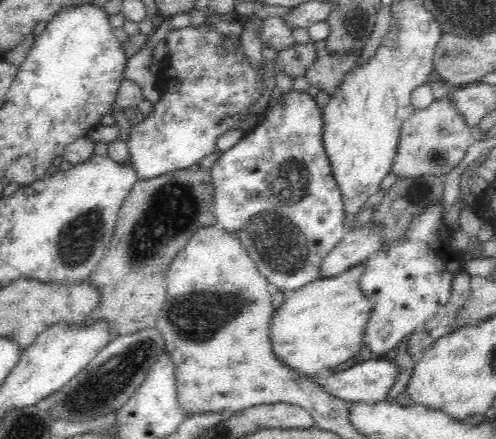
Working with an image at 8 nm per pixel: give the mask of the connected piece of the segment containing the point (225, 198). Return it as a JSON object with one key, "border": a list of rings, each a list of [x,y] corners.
{"border":[[[293,89],[289,94],[283,95],[280,104],[277,104],[263,120],[249,130],[245,137],[243,136],[236,145],[224,151],[210,169],[211,181],[215,186],[213,205],[217,225],[240,239],[243,247],[256,263],[259,273],[266,277],[269,287],[288,293],[303,288],[319,278],[319,269],[321,269],[323,259],[343,239],[344,234],[349,233],[350,230],[344,212],[342,195],[335,178],[332,176],[330,161],[322,144],[322,127],[322,110],[317,107],[315,97],[311,97],[307,92],[299,93]]]}

